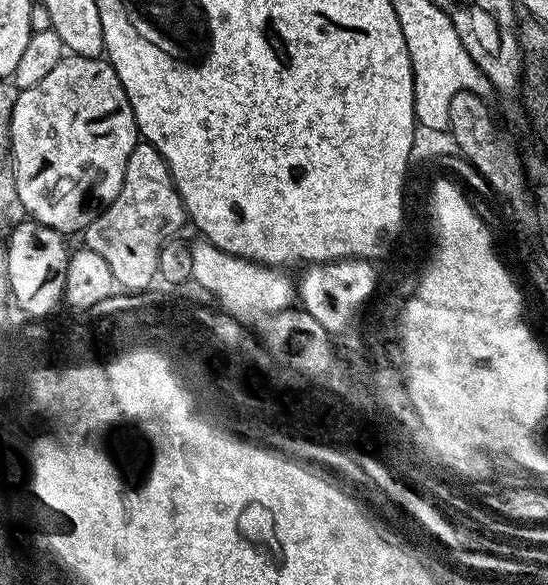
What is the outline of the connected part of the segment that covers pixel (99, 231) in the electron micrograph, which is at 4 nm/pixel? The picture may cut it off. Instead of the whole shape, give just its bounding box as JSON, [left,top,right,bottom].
[83,140,185,291]

